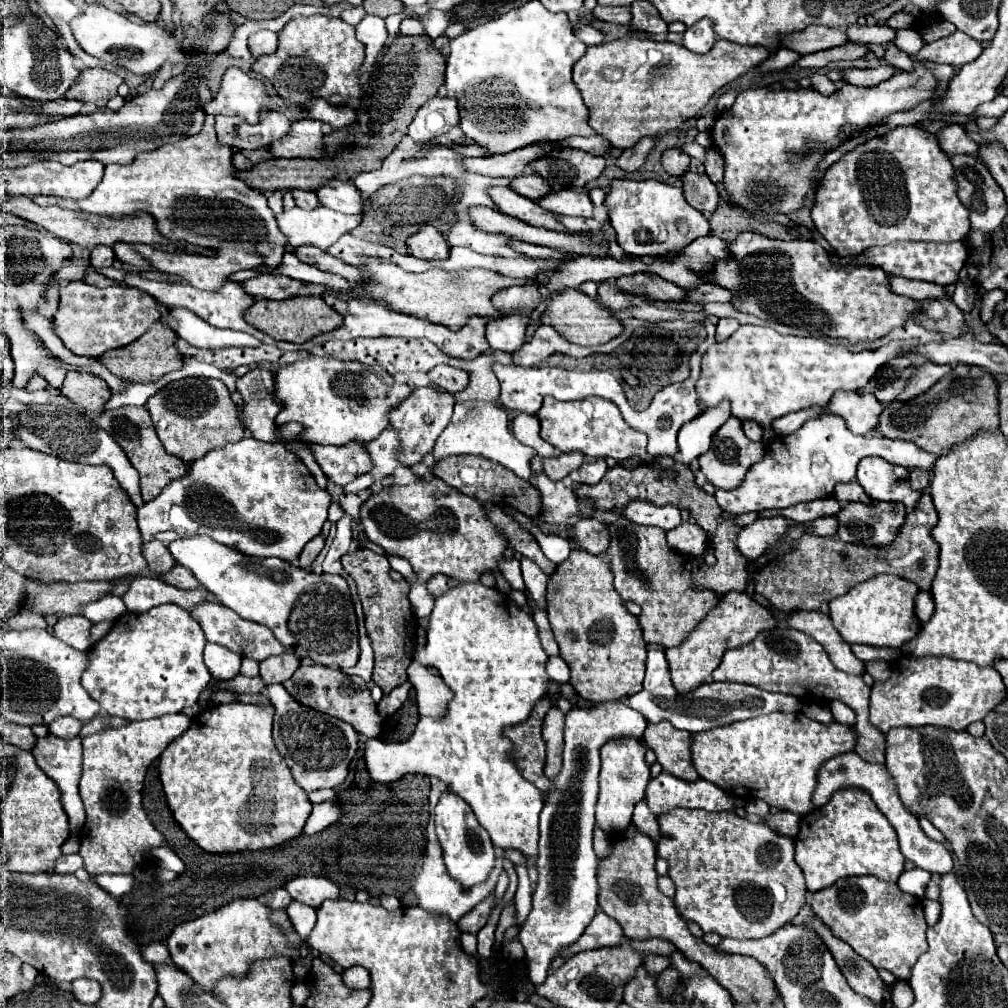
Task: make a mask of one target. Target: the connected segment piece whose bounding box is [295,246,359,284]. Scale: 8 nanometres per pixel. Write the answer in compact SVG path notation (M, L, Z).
M301 246L301 248L295 250L295 256L301 262L309 264L309 266L315 266L315 268L319 268L323 272L339 274L339 276L343 276L345 280L349 280L353 284L355 284L355 280L359 280L359 268L355 268L355 266L351 266L351 264L347 264L347 262L343 262L343 260L315 248L315 246Z

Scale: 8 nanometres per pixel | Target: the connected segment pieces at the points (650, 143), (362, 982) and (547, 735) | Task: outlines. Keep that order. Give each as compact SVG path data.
M643 138L643 140L639 140L631 150L629 148L623 150L623 154L615 160L615 166L625 170L625 172L639 170L653 146L655 146L655 138Z
M353 966L353 968L343 970L343 982L351 990L363 990L363 988L371 986L369 972L365 968L361 968L361 966Z
M553 706L543 722L543 740L547 744L547 764L545 776L555 778L561 768L561 754L563 754L563 712Z

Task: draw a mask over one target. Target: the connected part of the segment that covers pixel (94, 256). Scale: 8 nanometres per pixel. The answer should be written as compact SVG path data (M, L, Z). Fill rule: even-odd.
M97 246L91 252L91 266L95 266L95 268L99 268L99 266L111 266L113 260L115 260L115 252L109 246Z

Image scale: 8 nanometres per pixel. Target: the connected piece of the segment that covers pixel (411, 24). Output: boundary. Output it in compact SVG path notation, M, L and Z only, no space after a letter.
M414 17L405 18L399 28L401 35L424 35L426 34L422 24Z

